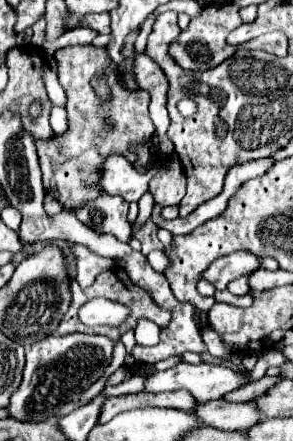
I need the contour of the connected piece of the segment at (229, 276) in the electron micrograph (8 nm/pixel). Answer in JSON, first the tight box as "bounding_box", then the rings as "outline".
{"bounding_box":[201,251,259,289],"outline":[[[239,251],[239,253],[223,255],[221,259],[213,261],[205,269],[205,275],[201,275],[201,279],[207,279],[209,283],[213,283],[215,289],[225,289],[229,281],[233,281],[241,275],[249,275],[257,269],[259,269],[259,257]]]}

